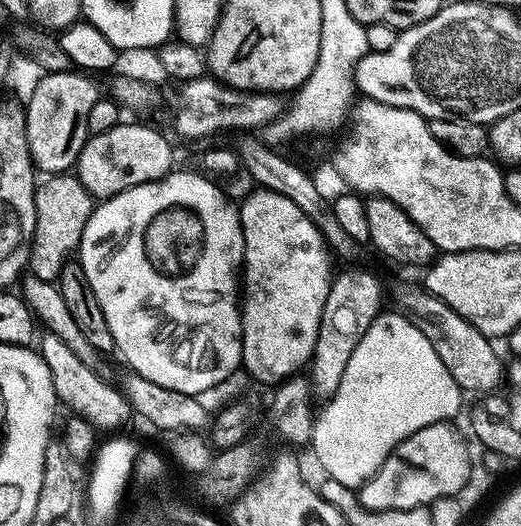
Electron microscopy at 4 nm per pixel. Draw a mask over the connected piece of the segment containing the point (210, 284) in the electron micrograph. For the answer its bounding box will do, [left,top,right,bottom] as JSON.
[76,170,244,395]

